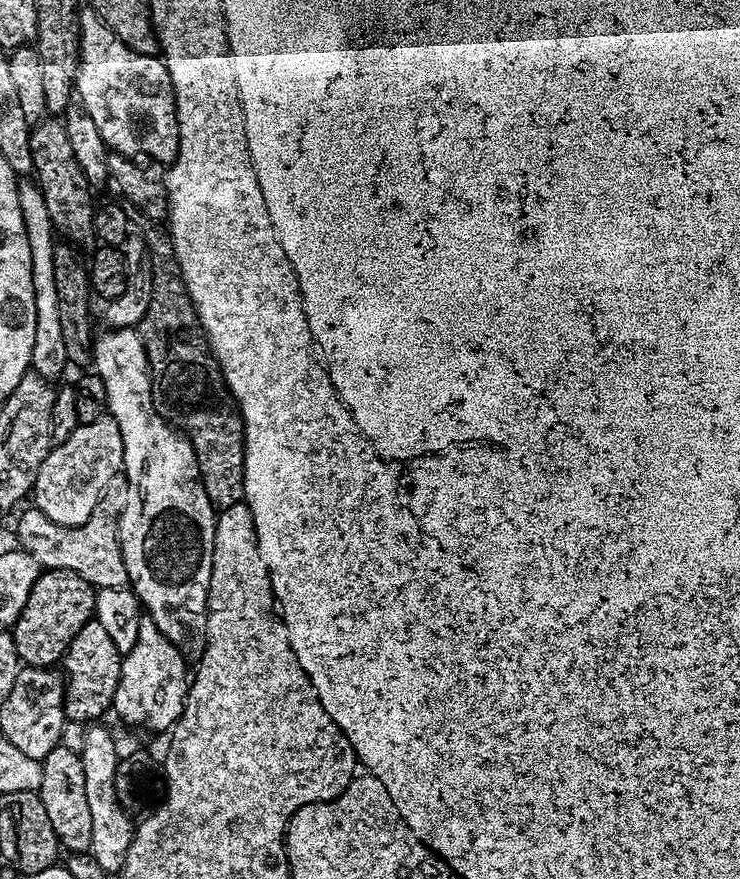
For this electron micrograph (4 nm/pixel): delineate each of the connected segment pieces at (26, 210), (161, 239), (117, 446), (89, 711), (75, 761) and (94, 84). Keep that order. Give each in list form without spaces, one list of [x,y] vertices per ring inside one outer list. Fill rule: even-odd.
[[[21,183],[18,187],[18,206],[22,206],[22,222],[26,226],[26,242],[30,242],[30,266],[34,282],[34,350],[31,371],[49,382],[63,374],[69,367],[66,358],[66,342],[62,339],[62,322],[58,318],[58,289],[54,286],[54,246],[58,233],[52,226],[50,210],[46,210],[46,198],[35,183]]]
[[[148,227],[152,228],[145,230],[142,243],[150,261],[152,299],[148,301],[148,309],[139,322],[138,331],[146,350],[148,368],[152,372],[152,401],[156,413],[177,432],[183,432],[184,437],[192,443],[200,467],[200,481],[204,483],[206,494],[213,506],[223,510],[241,503],[244,494],[244,423],[240,421],[237,405],[224,386],[220,368],[208,350],[208,342],[204,339],[192,299],[184,289],[184,281],[180,278],[180,268],[176,265],[176,255],[172,249],[172,238],[163,227]]]
[[[103,414],[94,422],[79,424],[74,434],[66,442],[55,445],[42,462],[34,489],[34,506],[50,522],[63,528],[77,528],[94,514],[94,506],[110,478],[121,475],[123,466],[122,433],[112,416]]]
[[[95,618],[86,622],[64,651],[62,676],[64,679],[64,715],[69,720],[96,722],[104,711],[109,711],[120,681],[122,653],[110,639],[110,634]],[[92,720],[92,721],[88,721]]]
[[[61,746],[50,750],[42,761],[42,782],[38,793],[46,815],[59,840],[59,847],[65,853],[88,852],[92,847],[92,831],[90,830],[90,806],[86,803],[86,780],[84,767],[80,761],[80,753]]]
[[[83,7],[77,15],[80,30],[79,70],[74,85],[79,103],[98,128],[103,142],[112,152],[133,158],[142,154],[152,160],[175,160],[180,145],[177,126],[176,96],[170,82],[169,70],[161,57],[142,55],[126,46],[90,7]]]

